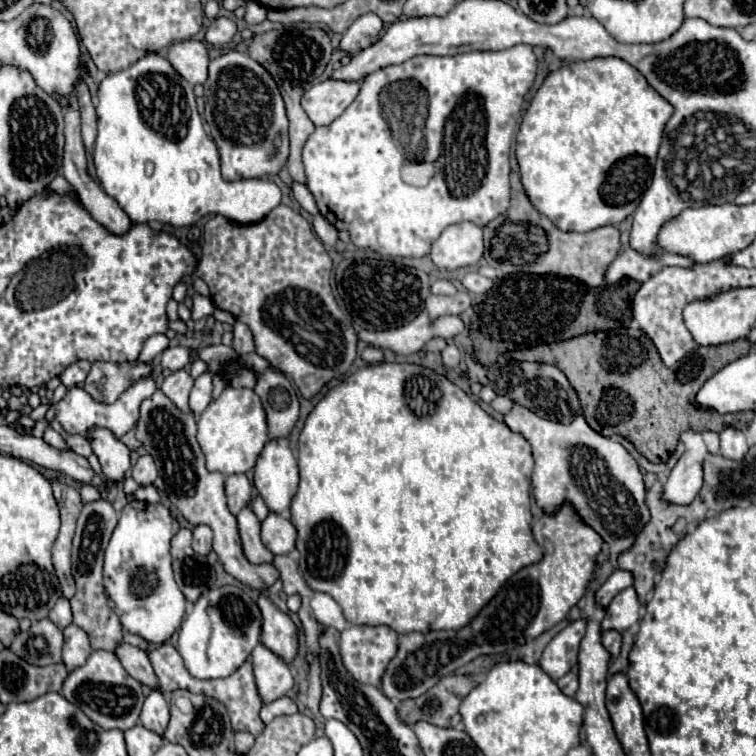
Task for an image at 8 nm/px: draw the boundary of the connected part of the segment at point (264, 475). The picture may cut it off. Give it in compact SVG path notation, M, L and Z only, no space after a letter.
M287 438L265 444L255 466L253 484L271 512L281 514L289 508L299 486L299 470Z

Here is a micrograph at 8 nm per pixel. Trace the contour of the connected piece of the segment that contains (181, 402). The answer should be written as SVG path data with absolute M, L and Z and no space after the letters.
M177 370L177 372L167 374L165 380L163 380L163 384L161 384L163 394L165 394L179 410L189 410L187 398L189 398L191 388L193 388L193 378L189 376L187 370Z

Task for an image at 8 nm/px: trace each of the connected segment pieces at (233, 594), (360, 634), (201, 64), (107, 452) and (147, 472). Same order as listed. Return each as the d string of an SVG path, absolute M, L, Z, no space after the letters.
M239 586L211 588L193 604L193 610L183 618L177 638L177 652L185 668L195 678L227 678L233 674L259 644L261 610L253 594Z
M351 626L351 628L345 628L341 632L341 638L339 638L339 650L341 650L341 658L343 658L347 672L361 684L381 686L381 678L387 670L387 664L397 654L397 640L399 640L399 634L387 626Z
M199 40L175 42L169 48L167 60L171 66L191 84L203 84L207 80L207 48Z
M91 430L87 434L91 446L93 446L93 452L97 454L99 462L101 462L101 468L103 468L103 474L109 478L109 480L115 480L119 482L123 476L119 476L123 470L119 468L119 456L125 458L125 472L131 468L130 450L121 442L117 440L109 430Z
M149 454L141 456L141 458L137 460L137 464L131 468L131 472L133 472L133 480L135 480L137 484L141 484L141 486L149 486L149 484L153 484L155 478L157 478L157 468L155 468L153 458L149 458Z

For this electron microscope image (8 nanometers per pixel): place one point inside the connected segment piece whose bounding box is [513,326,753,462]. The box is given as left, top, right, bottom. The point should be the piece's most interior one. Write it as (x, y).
(624, 387)

